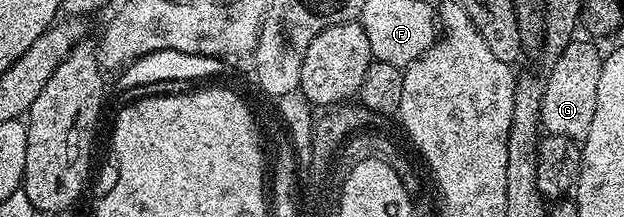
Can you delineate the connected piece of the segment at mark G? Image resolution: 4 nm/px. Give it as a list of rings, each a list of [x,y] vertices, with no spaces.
[[[581,37],[574,38],[573,42],[559,53],[559,57],[552,60],[553,68],[549,76],[544,76],[543,101],[541,102],[541,127],[548,134],[567,137],[568,139],[584,140],[585,134],[591,129],[591,117],[595,117],[595,97],[599,93],[599,73],[601,72],[602,52],[597,52],[596,42],[584,43]]]

